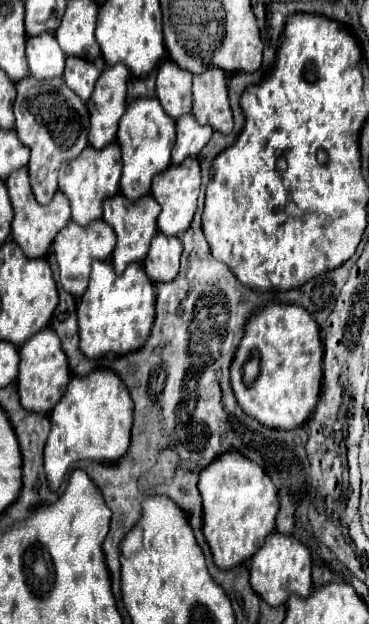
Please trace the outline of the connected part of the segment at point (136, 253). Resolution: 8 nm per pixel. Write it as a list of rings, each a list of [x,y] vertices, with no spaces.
[[[116,194],[116,196],[112,196],[112,198],[108,198],[104,202],[104,216],[102,216],[102,220],[112,226],[112,230],[116,232],[116,238],[118,238],[116,248],[112,252],[112,266],[116,270],[116,274],[124,272],[124,268],[130,262],[142,262],[146,258],[148,248],[150,248],[150,240],[158,232],[158,228],[156,228],[158,214],[160,214],[160,204],[150,194],[142,196],[136,202],[128,200],[122,194]]]

